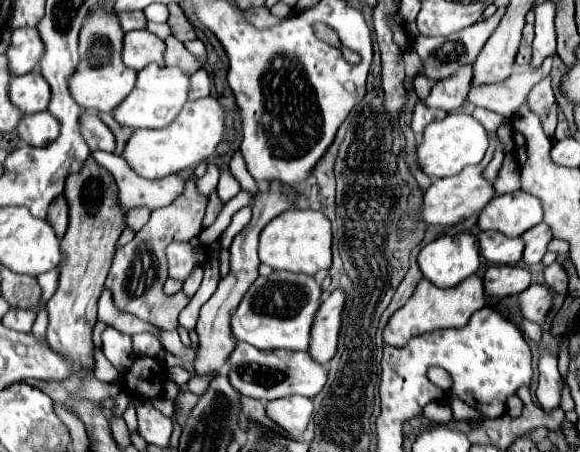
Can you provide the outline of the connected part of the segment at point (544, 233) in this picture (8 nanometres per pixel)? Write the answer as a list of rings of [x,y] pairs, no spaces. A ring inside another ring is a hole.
[[[537,224],[535,228],[529,228],[525,234],[521,234],[523,242],[525,242],[525,252],[523,252],[523,262],[527,266],[531,264],[537,264],[543,260],[545,252],[547,252],[547,246],[553,238],[551,234],[551,228],[547,224]]]

